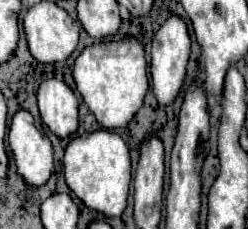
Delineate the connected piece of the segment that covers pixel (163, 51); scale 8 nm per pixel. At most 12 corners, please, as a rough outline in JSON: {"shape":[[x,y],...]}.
{"shape":[[172,16],[154,34],[150,56],[158,106],[176,100],[190,36]]}

